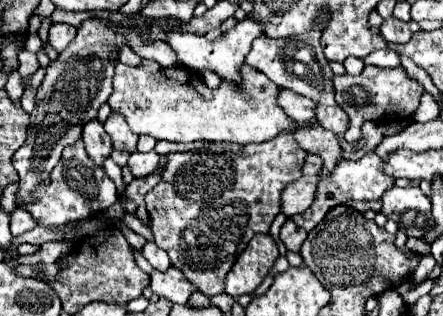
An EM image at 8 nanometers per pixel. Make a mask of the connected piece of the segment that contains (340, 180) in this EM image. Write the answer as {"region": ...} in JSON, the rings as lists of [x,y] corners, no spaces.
{"region":[[[368,153],[358,161],[340,161],[330,177],[320,177],[320,185],[318,185],[318,193],[316,193],[314,203],[304,213],[290,217],[290,219],[298,227],[310,231],[324,217],[324,213],[328,213],[328,209],[332,209],[332,205],[340,205],[340,203],[346,203],[350,199],[378,201],[382,197],[382,193],[394,185],[394,179],[390,175],[386,175],[382,171],[382,167],[384,167],[384,163],[380,163],[374,153]]]}

